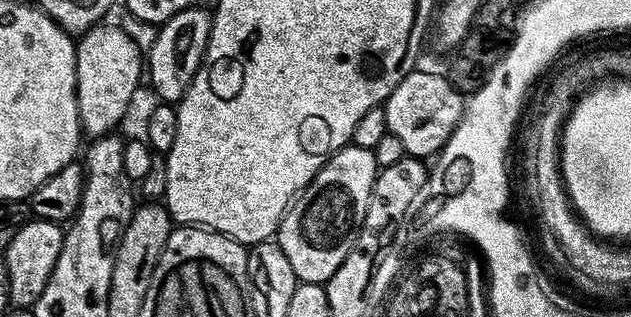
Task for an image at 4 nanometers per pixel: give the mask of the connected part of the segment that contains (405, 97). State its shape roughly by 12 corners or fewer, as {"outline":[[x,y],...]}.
{"outline":[[413,71],[383,108],[409,157],[432,159],[464,118],[447,76]]}

